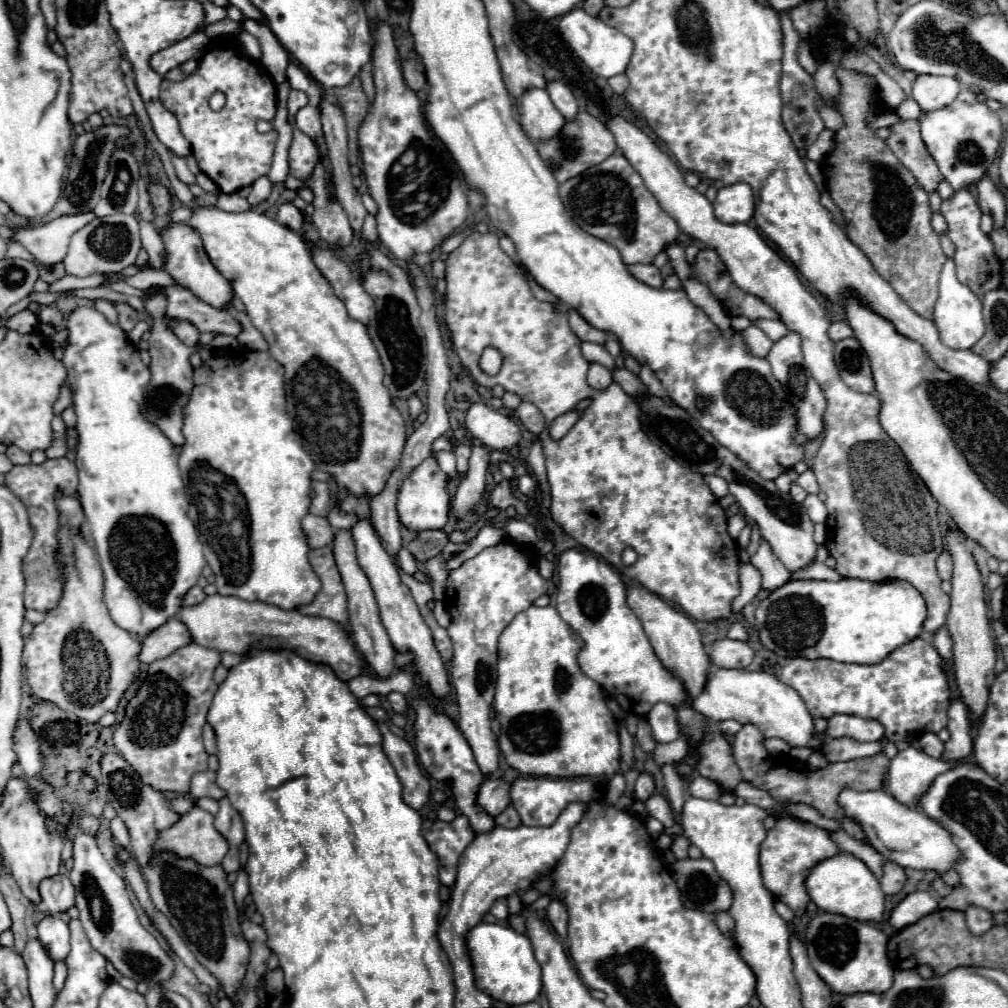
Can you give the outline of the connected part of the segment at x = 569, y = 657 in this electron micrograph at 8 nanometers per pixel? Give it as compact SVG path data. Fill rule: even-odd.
M528 607L518 613L498 639L498 679L494 711L500 721L498 745L508 765L522 775L546 777L592 777L614 771L614 743L618 723L604 701L604 691L594 679L586 677L576 661L582 641L562 621L556 607Z

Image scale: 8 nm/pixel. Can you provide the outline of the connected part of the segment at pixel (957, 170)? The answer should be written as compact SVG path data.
M962 89L960 95L948 107L938 111L928 111L920 115L920 133L922 141L934 157L944 179L954 187L968 187L976 183L990 167L1002 139L1002 123L998 115L978 101L976 93Z

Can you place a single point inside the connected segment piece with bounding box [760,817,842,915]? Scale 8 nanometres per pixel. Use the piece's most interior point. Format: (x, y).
(792, 847)

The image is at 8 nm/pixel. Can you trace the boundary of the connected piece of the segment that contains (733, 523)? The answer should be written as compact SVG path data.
M734 515L734 517L728 519L728 533L730 533L730 537L732 537L734 541L738 539L740 531L744 529L744 525L746 525L746 521L744 521L742 515Z

